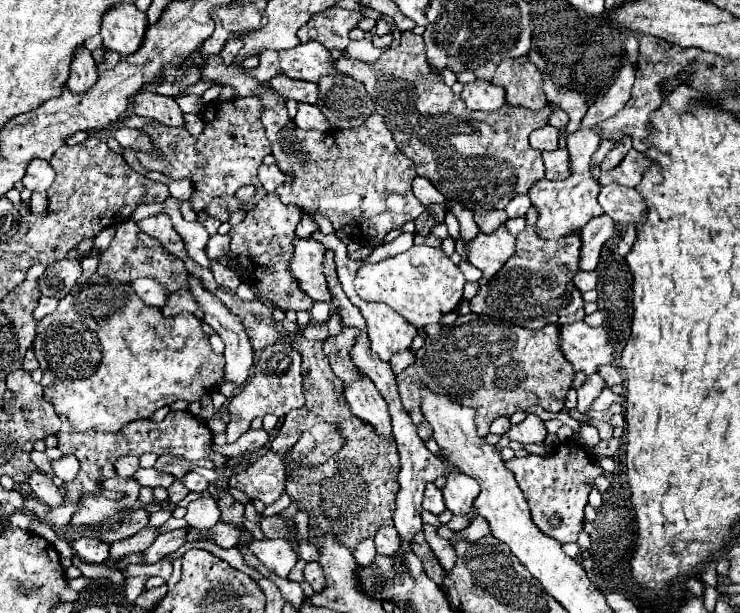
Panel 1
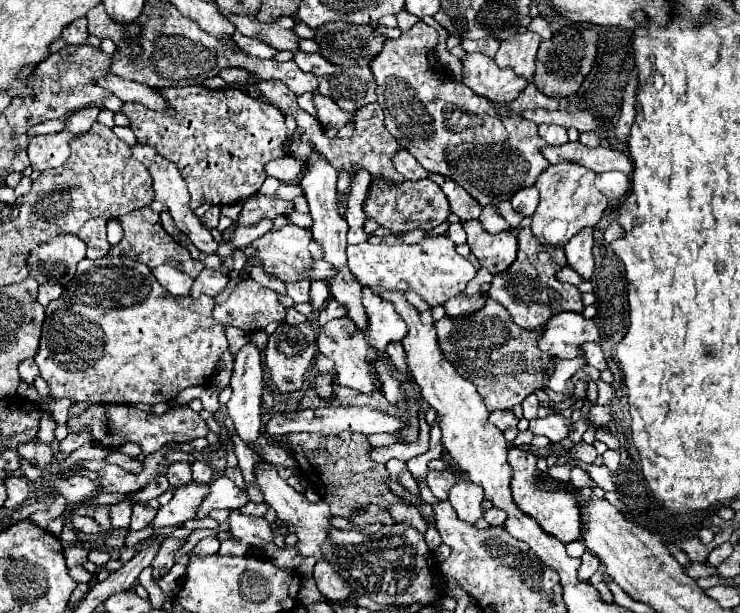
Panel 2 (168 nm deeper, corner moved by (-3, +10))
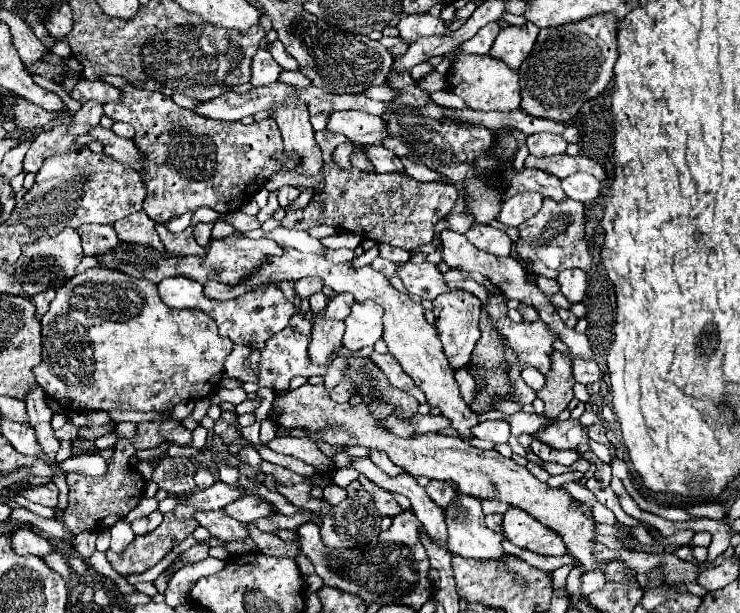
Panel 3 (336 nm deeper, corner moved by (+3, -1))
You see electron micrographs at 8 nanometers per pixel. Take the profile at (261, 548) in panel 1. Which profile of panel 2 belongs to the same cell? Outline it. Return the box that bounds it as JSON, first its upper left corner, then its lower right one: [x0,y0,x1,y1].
[229,511,275,547]

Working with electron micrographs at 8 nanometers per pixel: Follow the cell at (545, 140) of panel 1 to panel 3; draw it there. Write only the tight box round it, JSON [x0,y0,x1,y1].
[527,132,567,156]

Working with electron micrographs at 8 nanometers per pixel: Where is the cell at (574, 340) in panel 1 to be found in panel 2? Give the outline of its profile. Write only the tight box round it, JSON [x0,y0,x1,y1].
[539,313,601,359]

